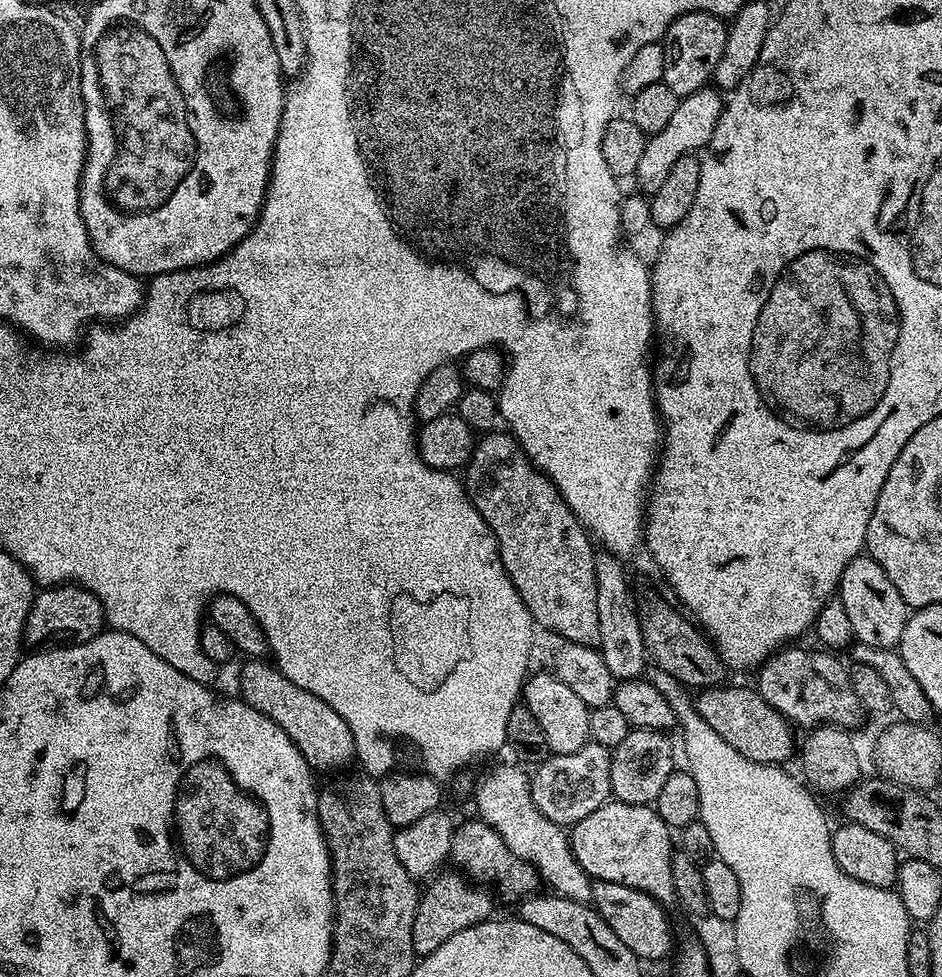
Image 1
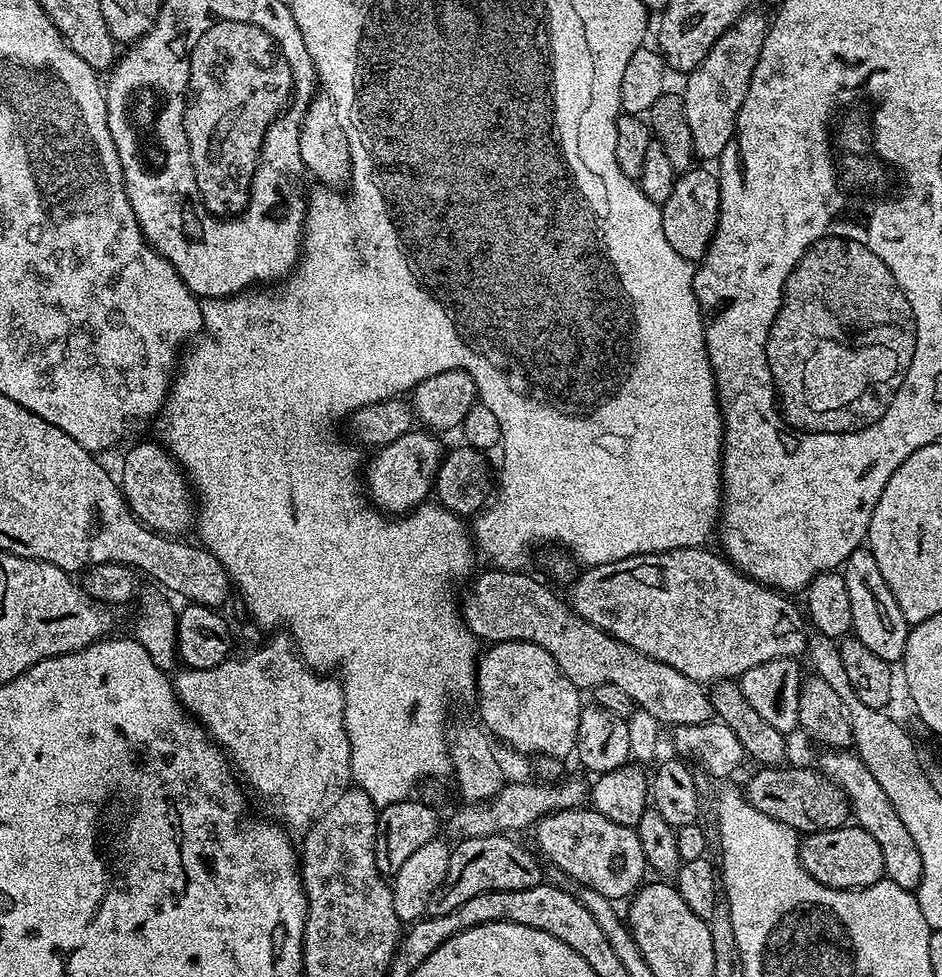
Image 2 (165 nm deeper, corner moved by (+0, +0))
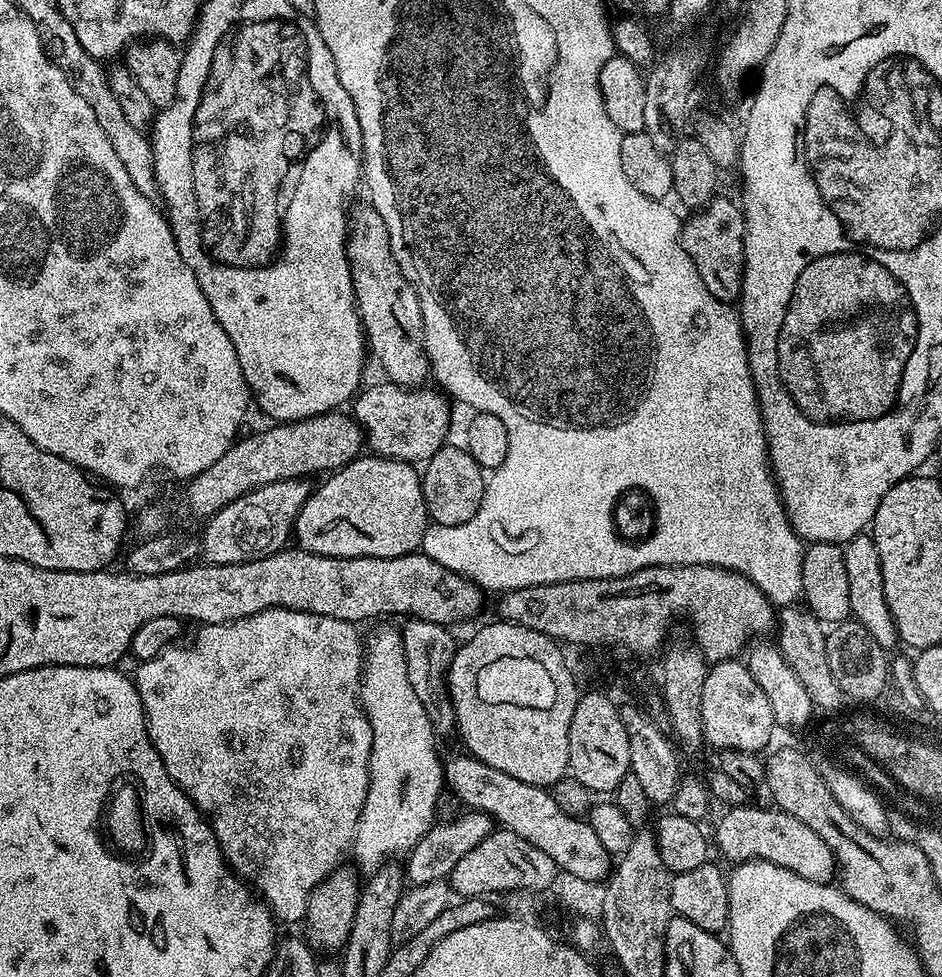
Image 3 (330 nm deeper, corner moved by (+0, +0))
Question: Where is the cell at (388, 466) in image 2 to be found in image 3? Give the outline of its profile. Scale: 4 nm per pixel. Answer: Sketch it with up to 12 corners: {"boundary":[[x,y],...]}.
{"boundary":[[364,454],[308,493],[305,552],[417,551],[429,514],[421,473]]}

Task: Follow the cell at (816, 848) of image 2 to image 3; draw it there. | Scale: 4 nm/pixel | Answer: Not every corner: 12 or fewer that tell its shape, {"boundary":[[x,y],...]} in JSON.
{"boundary":[[751,803],[716,824],[731,862],[769,860],[819,884],[830,846],[790,813]]}

